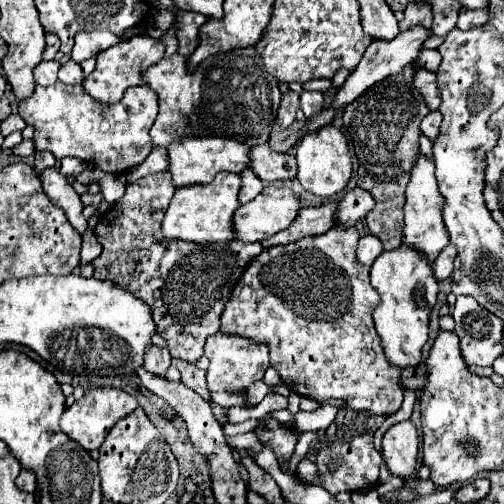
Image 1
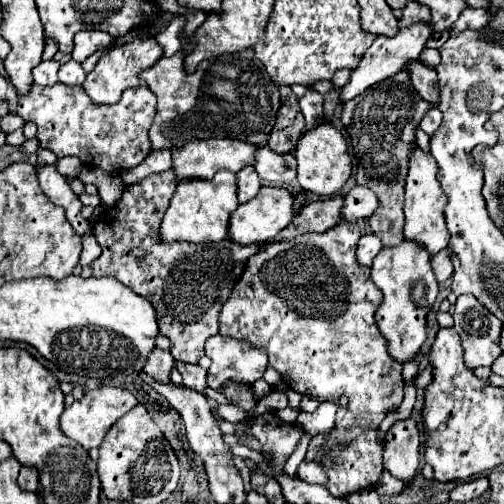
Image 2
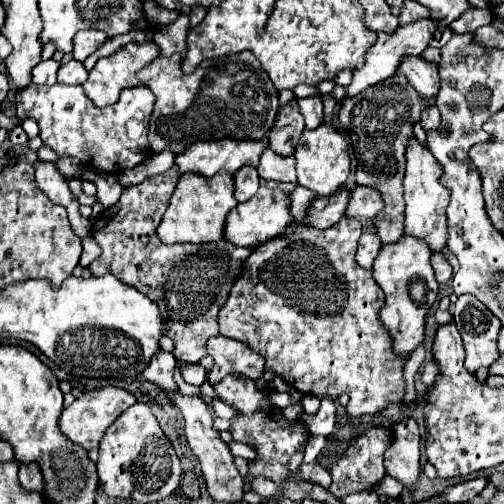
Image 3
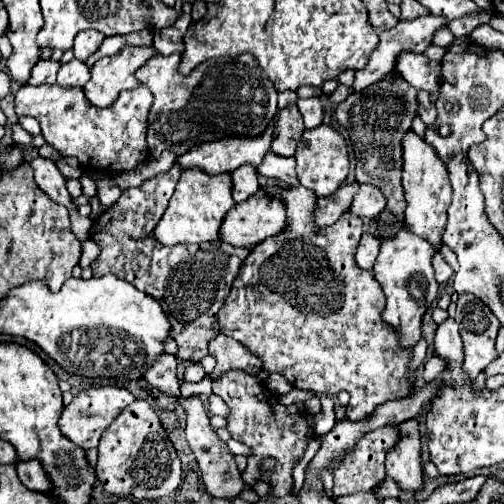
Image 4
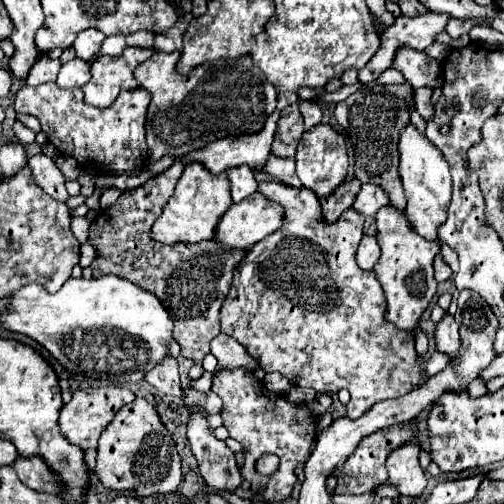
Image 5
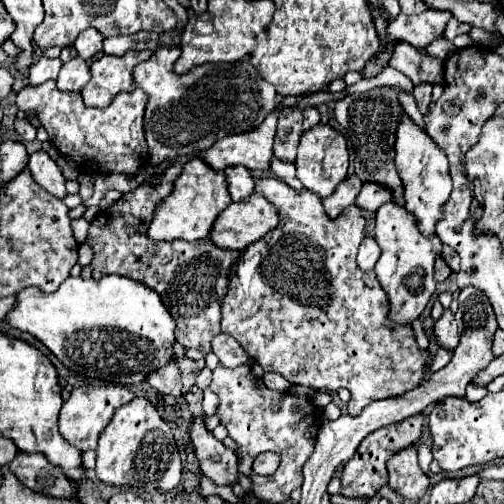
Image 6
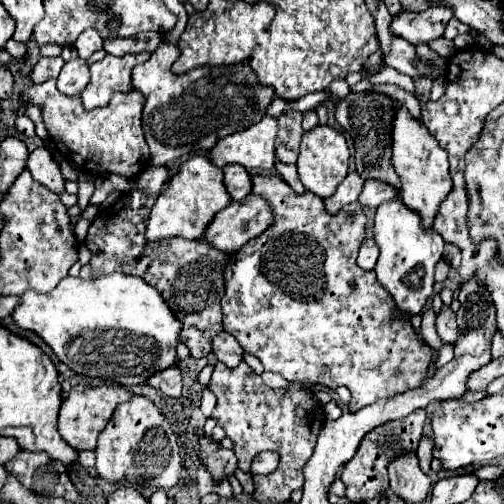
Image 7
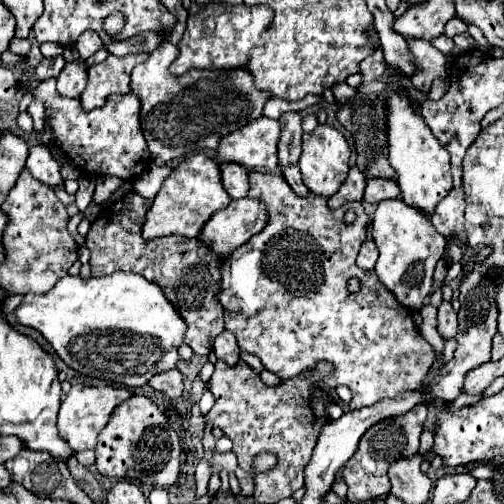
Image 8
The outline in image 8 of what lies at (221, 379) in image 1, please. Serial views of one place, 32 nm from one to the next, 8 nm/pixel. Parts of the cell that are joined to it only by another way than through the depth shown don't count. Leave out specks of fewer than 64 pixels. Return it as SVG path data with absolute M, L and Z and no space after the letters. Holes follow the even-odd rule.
M224 330L222 334L218 334L218 336L214 338L212 350L214 350L216 358L218 358L218 360L224 360L228 366L234 366L234 364L240 360L240 348L238 348L238 344L236 344L234 334L230 334L228 330Z

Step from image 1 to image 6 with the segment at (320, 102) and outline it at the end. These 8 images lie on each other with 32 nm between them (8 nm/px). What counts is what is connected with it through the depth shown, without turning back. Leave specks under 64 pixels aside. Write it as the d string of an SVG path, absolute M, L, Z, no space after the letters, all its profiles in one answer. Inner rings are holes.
M308 106L304 108L304 130L316 126L320 122L320 112L316 106Z

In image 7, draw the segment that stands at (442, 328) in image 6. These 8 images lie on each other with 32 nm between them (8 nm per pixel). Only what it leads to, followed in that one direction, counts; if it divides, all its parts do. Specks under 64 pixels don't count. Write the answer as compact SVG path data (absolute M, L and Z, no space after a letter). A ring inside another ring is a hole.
M444 306L442 312L436 318L436 332L444 344L456 344L458 328L456 328L456 314L450 310L450 306Z

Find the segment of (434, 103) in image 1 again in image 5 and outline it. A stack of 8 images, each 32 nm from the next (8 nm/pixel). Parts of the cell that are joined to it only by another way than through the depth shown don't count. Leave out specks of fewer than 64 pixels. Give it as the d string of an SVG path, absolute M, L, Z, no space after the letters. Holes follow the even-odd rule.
M400 48L394 56L394 64L398 72L404 74L406 82L412 88L440 88L442 86L442 66L438 60L432 60L424 52L416 52L410 48Z

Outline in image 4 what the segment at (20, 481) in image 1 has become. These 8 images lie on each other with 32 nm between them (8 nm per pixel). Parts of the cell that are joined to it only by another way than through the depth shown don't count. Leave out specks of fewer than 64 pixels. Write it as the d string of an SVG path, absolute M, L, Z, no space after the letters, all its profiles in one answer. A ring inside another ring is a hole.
M28 460L28 462L16 462L18 468L18 478L20 482L34 492L50 492L50 480L42 470L42 464L38 460Z

